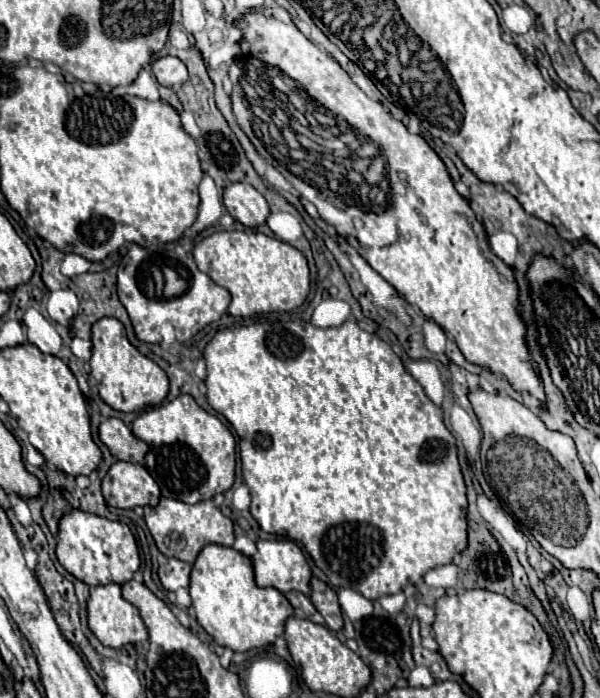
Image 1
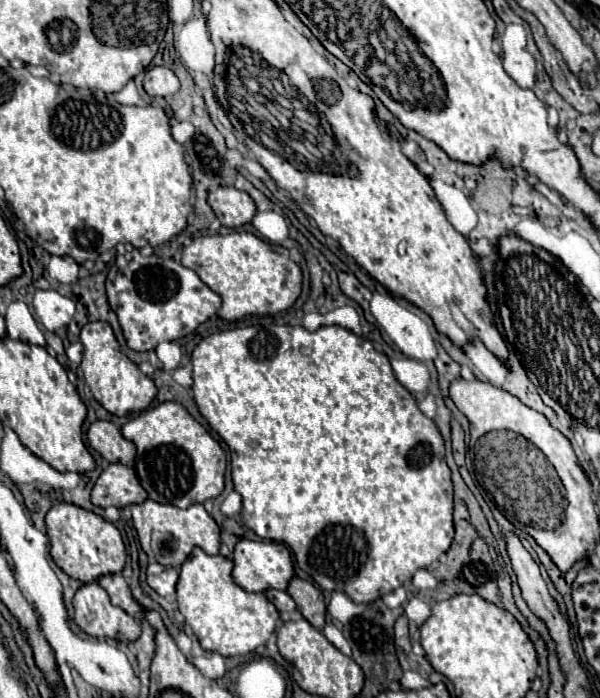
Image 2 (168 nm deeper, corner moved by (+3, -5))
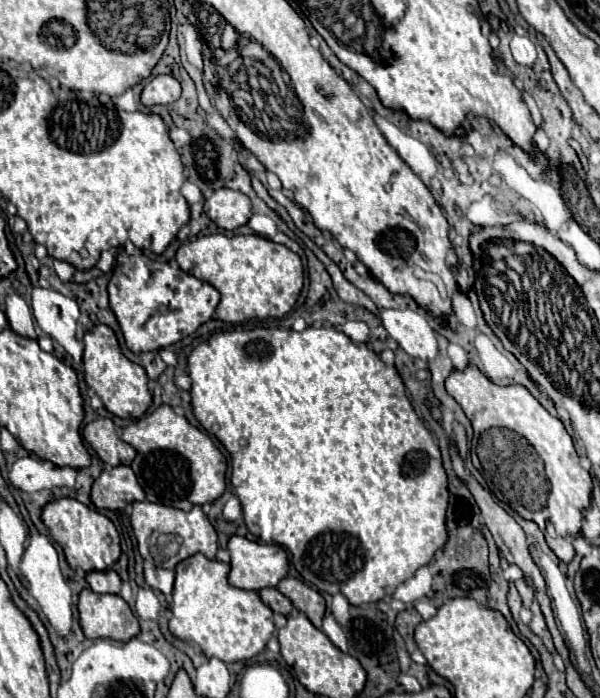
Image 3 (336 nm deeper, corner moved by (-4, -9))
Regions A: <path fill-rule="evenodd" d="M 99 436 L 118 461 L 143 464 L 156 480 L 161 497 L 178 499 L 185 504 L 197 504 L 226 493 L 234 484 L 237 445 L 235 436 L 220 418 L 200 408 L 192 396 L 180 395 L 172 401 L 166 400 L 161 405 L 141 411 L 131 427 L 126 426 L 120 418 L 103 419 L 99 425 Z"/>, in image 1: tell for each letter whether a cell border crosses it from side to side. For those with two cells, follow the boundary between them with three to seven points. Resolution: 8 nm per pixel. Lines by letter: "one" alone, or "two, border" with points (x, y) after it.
A: two, border (131, 427), (130, 430), (148, 447), (143, 463)

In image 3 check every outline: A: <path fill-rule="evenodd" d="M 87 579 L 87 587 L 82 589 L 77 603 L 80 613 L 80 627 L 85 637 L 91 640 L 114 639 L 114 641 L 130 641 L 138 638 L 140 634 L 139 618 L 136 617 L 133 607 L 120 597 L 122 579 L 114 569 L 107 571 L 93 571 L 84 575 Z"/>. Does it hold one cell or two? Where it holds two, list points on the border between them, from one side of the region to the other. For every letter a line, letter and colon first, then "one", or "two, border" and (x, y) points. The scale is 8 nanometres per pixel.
A: two, border (87, 586), (96, 592), (113, 593), (119, 596)

